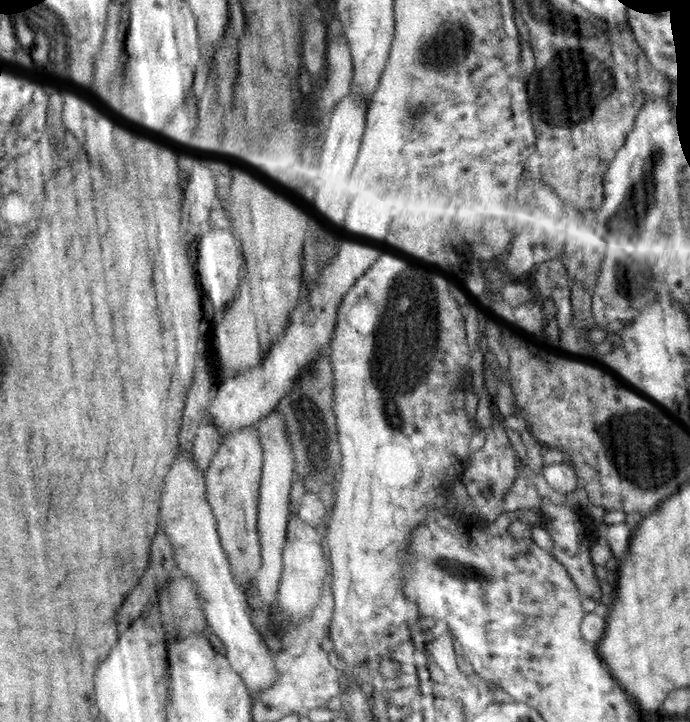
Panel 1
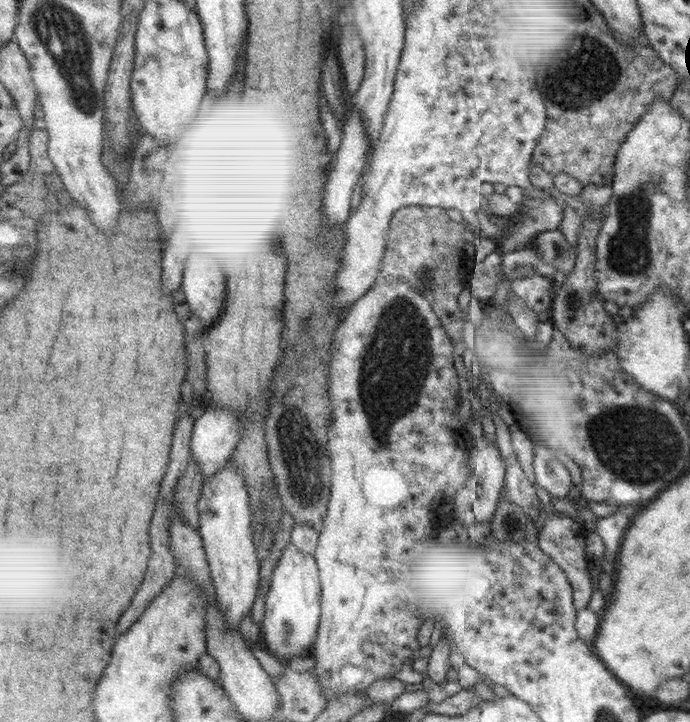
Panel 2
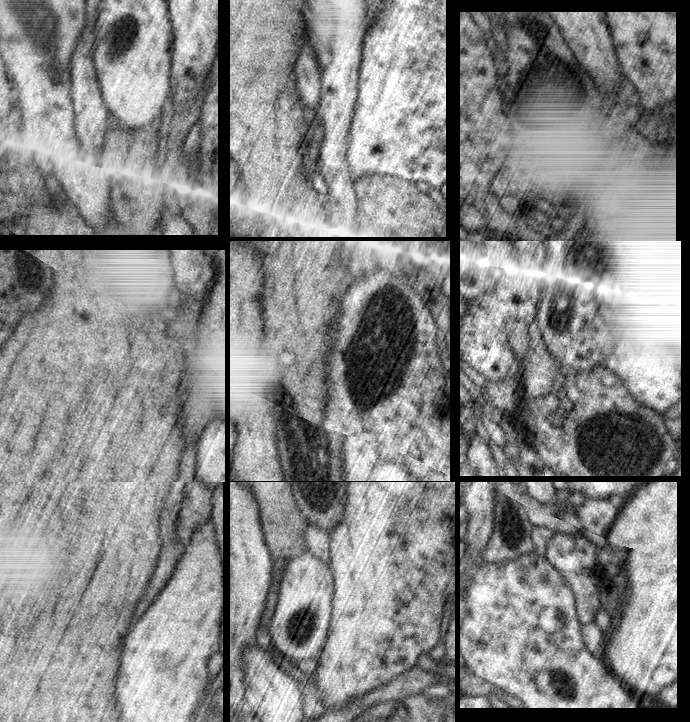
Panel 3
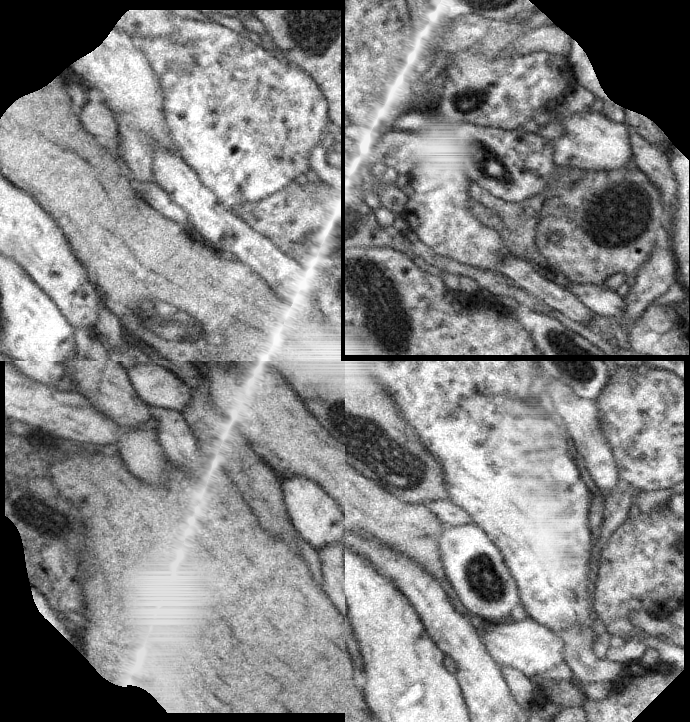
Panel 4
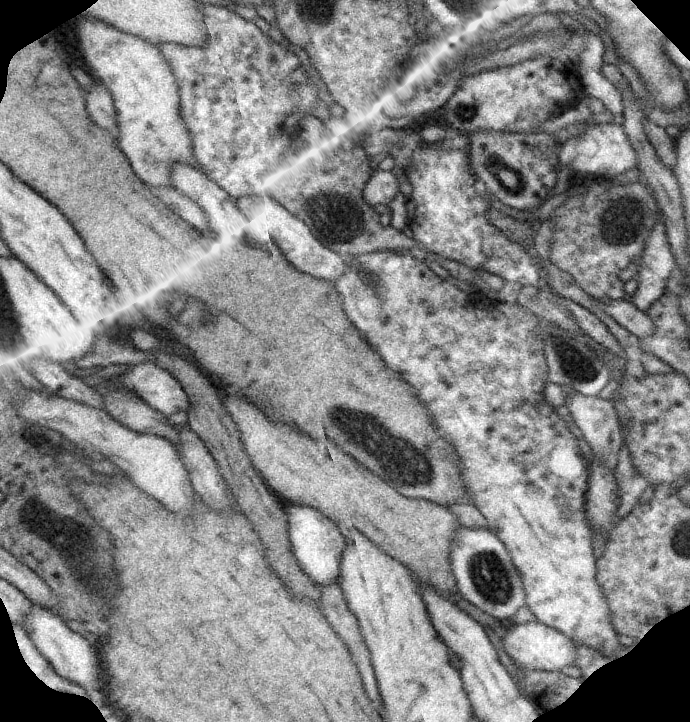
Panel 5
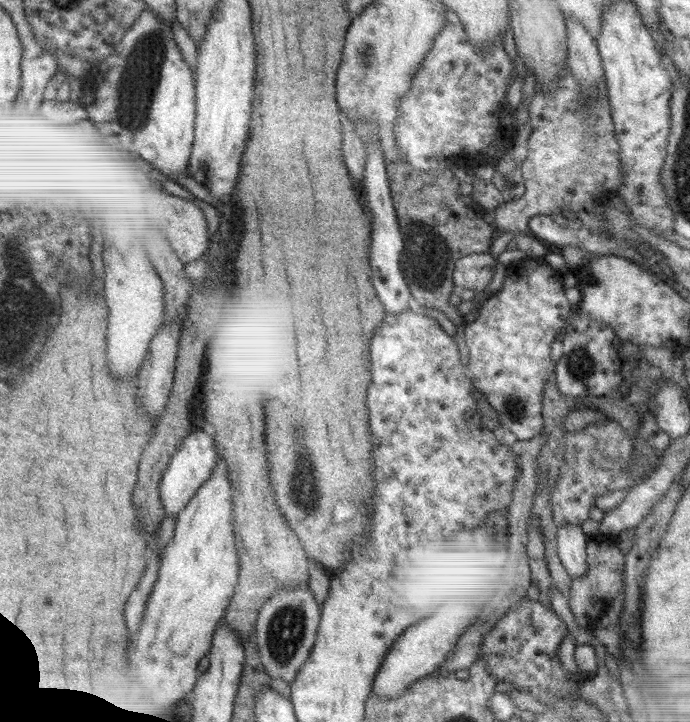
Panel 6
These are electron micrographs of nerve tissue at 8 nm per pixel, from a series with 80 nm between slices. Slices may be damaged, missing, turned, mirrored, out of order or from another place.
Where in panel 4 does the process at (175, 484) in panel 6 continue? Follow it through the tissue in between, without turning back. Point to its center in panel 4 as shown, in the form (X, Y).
(316, 518)

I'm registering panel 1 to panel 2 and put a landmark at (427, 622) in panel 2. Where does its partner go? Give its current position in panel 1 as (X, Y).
(435, 604)

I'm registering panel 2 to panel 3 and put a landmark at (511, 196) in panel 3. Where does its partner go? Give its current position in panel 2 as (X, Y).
(544, 179)

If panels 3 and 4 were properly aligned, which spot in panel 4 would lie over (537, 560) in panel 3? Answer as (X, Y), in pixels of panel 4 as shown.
(620, 366)

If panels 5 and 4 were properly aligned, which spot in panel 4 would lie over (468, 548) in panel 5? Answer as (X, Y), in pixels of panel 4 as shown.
(464, 553)

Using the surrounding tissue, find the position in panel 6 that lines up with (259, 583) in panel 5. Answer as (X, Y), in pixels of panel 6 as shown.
(126, 449)

